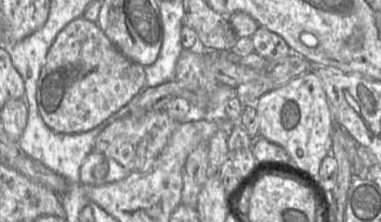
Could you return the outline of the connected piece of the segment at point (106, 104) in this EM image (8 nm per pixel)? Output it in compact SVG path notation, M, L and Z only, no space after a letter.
M80 17L59 32L47 53L37 84L38 111L54 132L86 132L125 106L145 82L144 66L123 55L96 23Z

